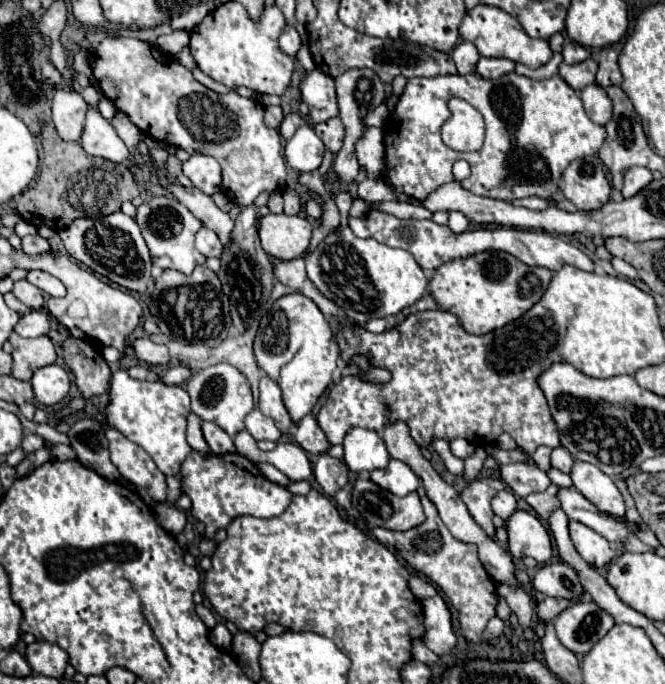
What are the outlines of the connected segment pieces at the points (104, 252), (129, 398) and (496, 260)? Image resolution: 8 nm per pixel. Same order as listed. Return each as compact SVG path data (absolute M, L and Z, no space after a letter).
M113 212L101 218L77 218L65 230L59 232L65 250L79 262L83 262L93 272L109 278L121 288L147 294L147 288L153 284L151 276L151 256L147 244L141 236L141 230L133 218L123 212Z
M117 370L111 376L109 404L103 408L103 418L131 442L139 444L165 476L177 476L179 464L191 450L185 440L189 410L189 396L181 386L167 386L163 382L141 382L133 380L127 370Z
M489 250L439 266L429 286L437 304L451 314L457 314L469 334L487 334L523 316L539 302L549 282L551 270L539 266L531 268L507 252Z

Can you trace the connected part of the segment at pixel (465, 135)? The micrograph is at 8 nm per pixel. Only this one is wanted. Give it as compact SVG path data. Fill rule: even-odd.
M465 100L449 102L451 118L441 126L443 142L459 152L479 150L485 138L483 116Z

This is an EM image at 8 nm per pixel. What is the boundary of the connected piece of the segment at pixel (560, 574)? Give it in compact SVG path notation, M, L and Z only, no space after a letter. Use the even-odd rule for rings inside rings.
M561 560L541 566L533 576L533 586L537 592L543 592L545 596L559 596L559 598L567 598L573 594L577 596L583 588L577 572Z

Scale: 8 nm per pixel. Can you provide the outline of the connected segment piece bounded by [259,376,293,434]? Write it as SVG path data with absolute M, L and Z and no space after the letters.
M263 376L259 382L259 392L261 392L259 394L259 410L265 416L271 416L283 434L289 434L293 420L291 420L291 416L283 404L281 388L269 376Z

